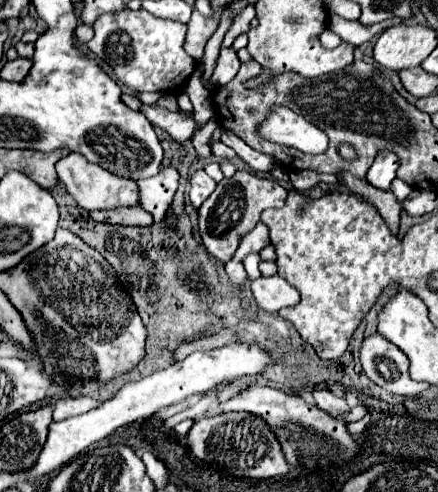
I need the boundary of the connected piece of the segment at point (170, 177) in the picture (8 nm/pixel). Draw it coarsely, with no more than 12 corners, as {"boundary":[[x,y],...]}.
{"boundary":[[176,167],[138,181],[140,205],[164,221],[178,189]]}

